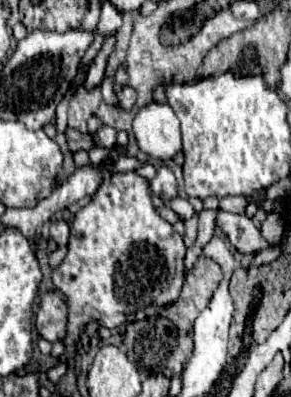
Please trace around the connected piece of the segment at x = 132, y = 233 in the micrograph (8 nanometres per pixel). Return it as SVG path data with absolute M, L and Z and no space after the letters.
M128 171L104 177L90 203L78 209L70 225L68 253L52 273L54 287L68 299L68 335L62 343L76 343L88 321L96 319L112 329L142 305L174 303L184 285L184 253L182 237L158 215L142 175Z

